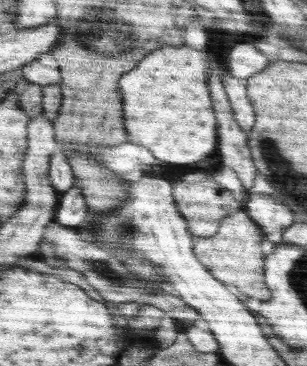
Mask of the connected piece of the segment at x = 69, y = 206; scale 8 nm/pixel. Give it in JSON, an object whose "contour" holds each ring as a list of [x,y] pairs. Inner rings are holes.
{"contour":[[[75,183],[61,196],[62,198],[58,202],[58,212],[54,215],[53,222],[79,228],[80,224],[88,217],[89,212],[82,189]]]}

